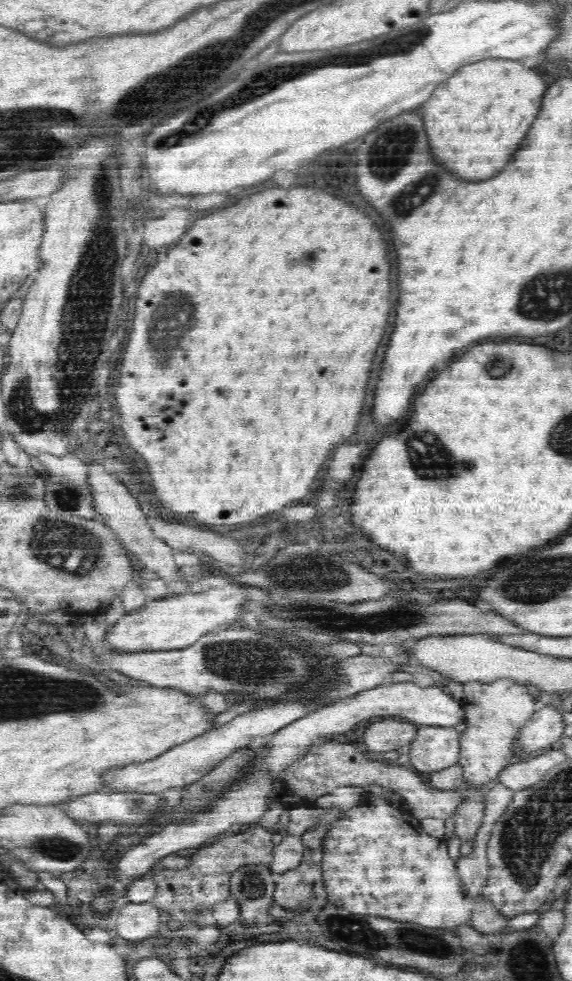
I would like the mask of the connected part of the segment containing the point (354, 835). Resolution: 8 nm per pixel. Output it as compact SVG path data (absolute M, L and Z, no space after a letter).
M374 797L370 804L350 806L342 811L342 818L331 823L322 838L322 875L328 902L356 914L408 920L452 932L456 927L468 924L474 898L463 886L445 840L428 835L411 812L392 808L390 801L382 800L382 797Z

